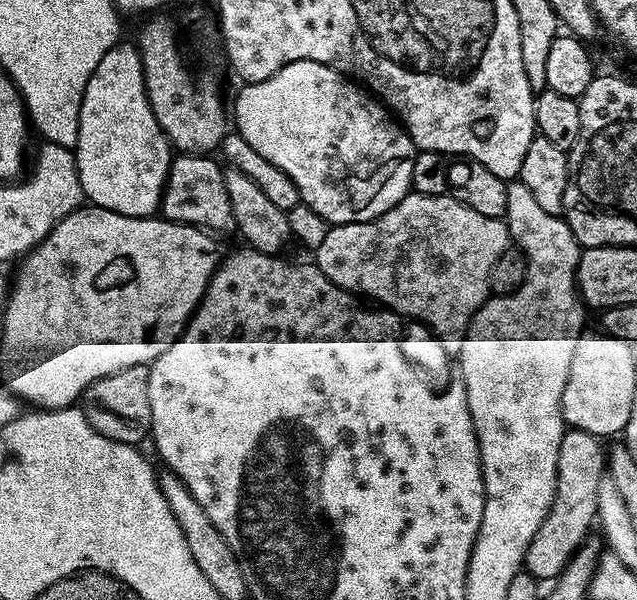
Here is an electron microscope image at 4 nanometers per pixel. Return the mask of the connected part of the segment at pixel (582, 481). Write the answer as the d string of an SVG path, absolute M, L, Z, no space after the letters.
M573 429L567 430L560 441L556 461L556 489L554 500L540 525L536 537L526 550L524 569L534 579L553 581L561 575L579 547L587 542L590 526L595 526L598 518L598 498L600 485L607 474L607 452L602 451L603 440L592 433Z

